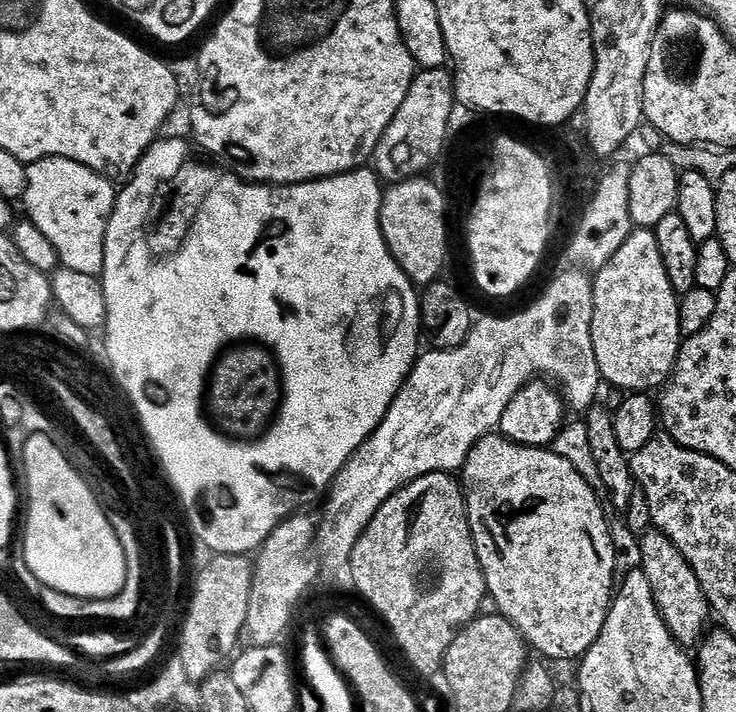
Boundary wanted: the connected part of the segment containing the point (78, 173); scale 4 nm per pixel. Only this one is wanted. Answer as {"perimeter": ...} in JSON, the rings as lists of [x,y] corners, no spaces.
{"perimeter":[[[57,156],[35,160],[33,164],[27,165],[27,170],[28,181],[22,197],[22,205],[24,204],[25,210],[28,211],[25,212],[27,219],[31,220],[42,234],[46,234],[46,238],[50,238],[63,267],[81,274],[99,277],[104,270],[104,239],[108,233],[108,220],[112,216],[118,195],[113,181],[70,158],[58,158]]]}

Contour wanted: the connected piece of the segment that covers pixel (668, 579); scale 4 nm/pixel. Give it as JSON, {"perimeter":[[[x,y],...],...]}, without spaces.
{"perimeter":[[[649,530],[639,537],[638,542],[640,542],[640,568],[644,571],[643,583],[651,592],[670,634],[681,646],[699,645],[706,632],[704,627],[708,624],[710,609],[694,570],[664,532]]]}

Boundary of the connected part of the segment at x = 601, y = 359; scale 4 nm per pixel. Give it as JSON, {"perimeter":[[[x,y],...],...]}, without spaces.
{"perimeter":[[[636,228],[623,242],[606,266],[595,273],[592,282],[594,314],[592,315],[592,341],[594,354],[598,358],[600,375],[605,385],[613,384],[624,394],[648,394],[667,385],[676,359],[680,353],[682,335],[680,332],[681,297],[668,285],[664,264],[656,251],[656,233],[647,228]]]}

